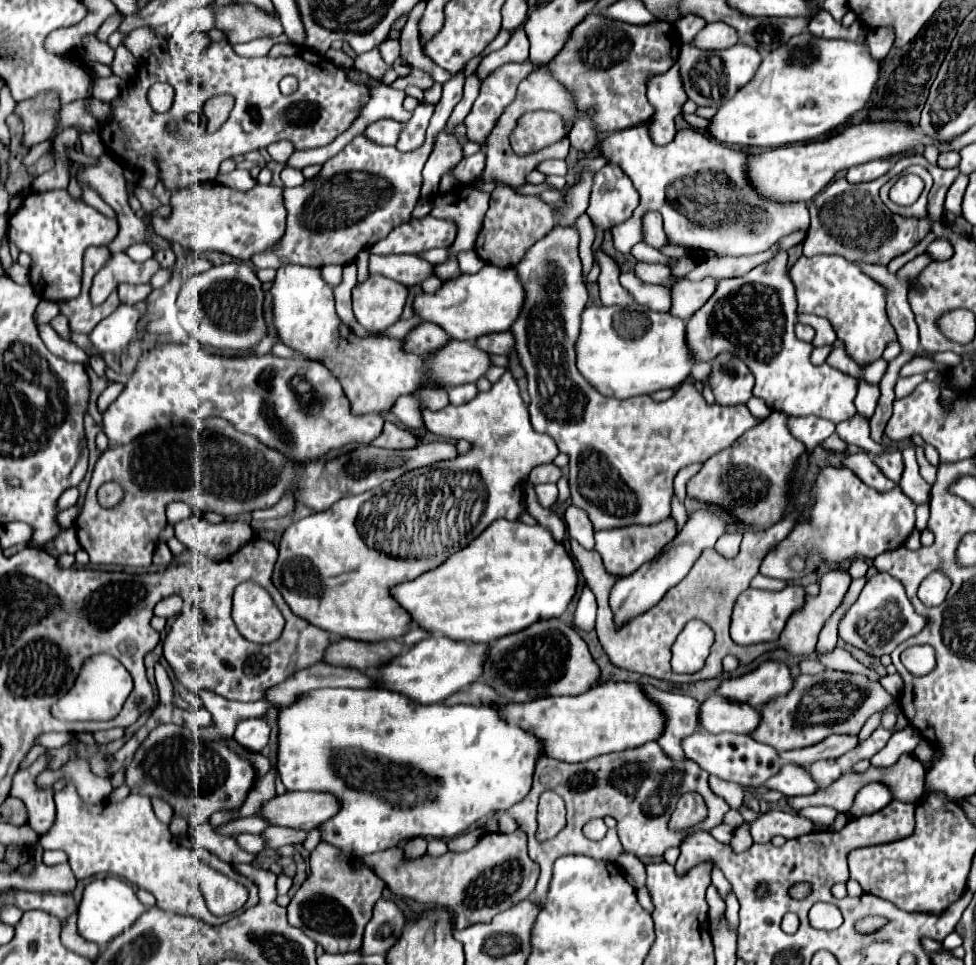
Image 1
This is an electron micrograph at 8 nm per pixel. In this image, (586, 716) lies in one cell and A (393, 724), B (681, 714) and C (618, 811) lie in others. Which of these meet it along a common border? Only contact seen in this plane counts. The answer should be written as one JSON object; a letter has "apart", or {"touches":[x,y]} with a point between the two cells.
{"A":{"touches":[521,728]},"B":{"touches":[659,707]},"C":{"touches":[598,755]}}

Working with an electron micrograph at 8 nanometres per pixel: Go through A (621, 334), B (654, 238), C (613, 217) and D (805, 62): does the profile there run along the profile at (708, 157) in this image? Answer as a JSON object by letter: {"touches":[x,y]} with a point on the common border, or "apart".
{"A":"apart","B":{"touches":[661,219]},"C":{"touches":[633,187]},"D":{"touches":[720,141]}}

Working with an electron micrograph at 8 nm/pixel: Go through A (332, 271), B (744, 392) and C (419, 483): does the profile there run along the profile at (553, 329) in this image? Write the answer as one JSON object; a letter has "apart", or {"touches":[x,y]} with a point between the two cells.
{"A":"apart","B":{"touches":[730,405]},"C":{"touches":[541,433]}}

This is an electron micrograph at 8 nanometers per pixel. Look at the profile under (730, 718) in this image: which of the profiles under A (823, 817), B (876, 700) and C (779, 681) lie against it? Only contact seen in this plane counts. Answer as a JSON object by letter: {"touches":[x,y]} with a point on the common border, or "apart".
{"A":"apart","B":{"touches":[759,722]},"C":{"touches":[736,700]}}

